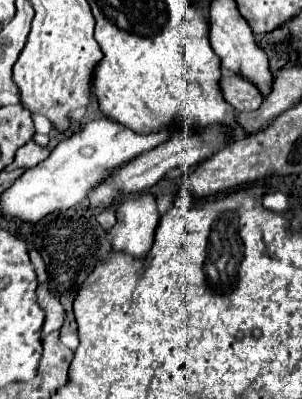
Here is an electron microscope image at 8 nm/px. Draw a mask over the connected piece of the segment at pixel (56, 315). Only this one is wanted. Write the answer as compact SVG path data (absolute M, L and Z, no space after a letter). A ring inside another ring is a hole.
M46 285L38 287L38 303L40 303L40 307L44 309L44 315L46 315L44 327L42 327L42 335L48 335L48 333L60 329L62 321L64 321L64 307L60 305L60 301L56 301L48 293Z

